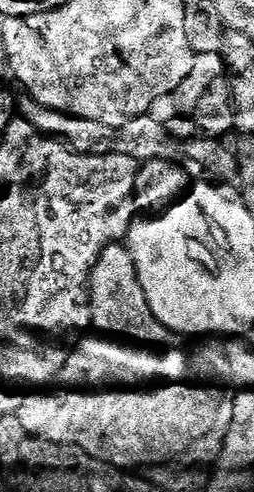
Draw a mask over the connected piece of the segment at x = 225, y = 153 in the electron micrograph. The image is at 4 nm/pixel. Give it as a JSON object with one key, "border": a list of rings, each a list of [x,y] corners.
{"border":[[[27,94],[17,96],[20,115],[35,130],[54,140],[69,145],[73,151],[84,156],[110,156],[123,154],[127,158],[144,162],[147,160],[169,160],[185,169],[193,182],[233,182],[238,179],[237,158],[232,147],[229,148],[217,138],[198,138],[195,140],[176,140],[167,134],[165,125],[160,124],[151,115],[140,116],[118,128],[103,126],[103,122],[91,122],[87,118],[68,116],[66,112],[51,110],[39,102],[35,102]]]}

